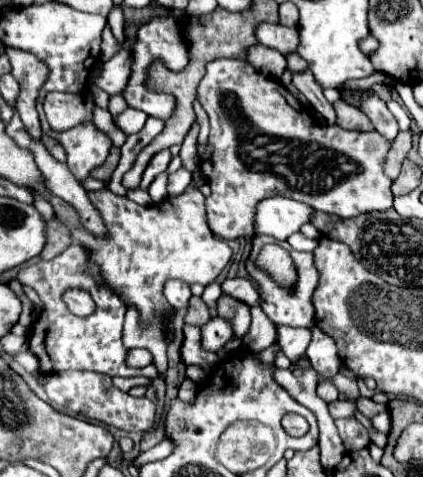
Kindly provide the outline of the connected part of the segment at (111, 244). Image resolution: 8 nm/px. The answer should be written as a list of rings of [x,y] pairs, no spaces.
[[[190,183],[186,187],[186,191],[176,197],[168,197],[158,205],[146,205],[146,207],[136,205],[128,197],[118,197],[110,189],[102,189],[98,193],[88,193],[88,195],[90,195],[90,199],[94,199],[94,205],[98,207],[98,211],[102,211],[102,219],[106,219],[106,227],[110,227],[110,239],[102,239],[102,243],[98,243],[98,239],[90,239],[90,235],[86,235],[86,231],[82,231],[82,227],[78,227],[78,215],[74,211],[74,207],[70,207],[62,199],[54,199],[54,195],[46,195],[46,197],[50,197],[50,201],[54,203],[56,215],[70,227],[72,237],[80,245],[86,245],[86,249],[90,251],[90,261],[94,261],[100,267],[102,277],[106,279],[106,285],[122,301],[136,305],[138,311],[142,311],[144,319],[150,319],[154,315],[154,311],[162,311],[162,309],[170,307],[170,305],[166,305],[166,299],[162,299],[162,283],[166,279],[182,279],[186,283],[208,285],[220,275],[220,271],[226,267],[226,263],[232,257],[232,249],[226,245],[224,239],[214,237],[214,233],[210,231],[210,227],[204,219],[206,217],[204,195],[196,187],[196,183]]]

